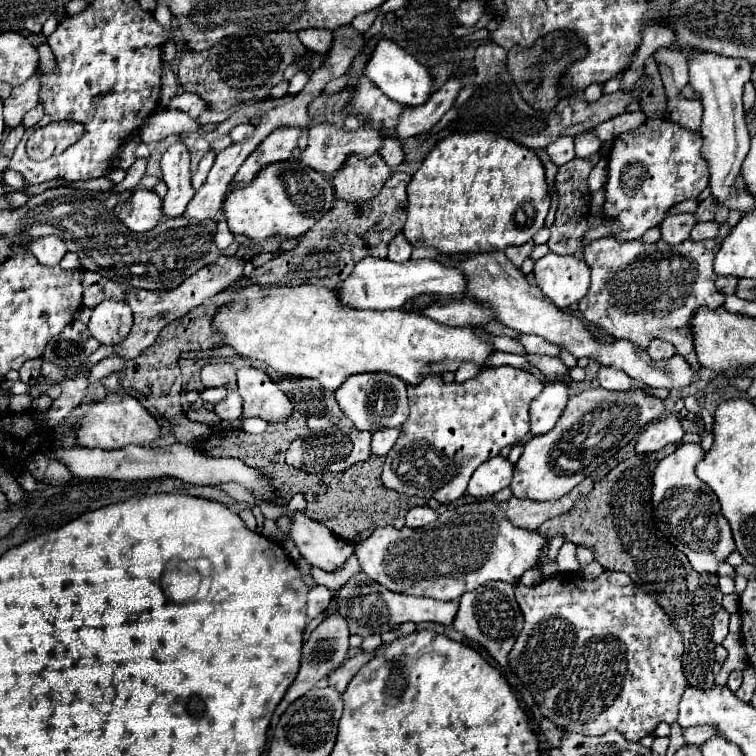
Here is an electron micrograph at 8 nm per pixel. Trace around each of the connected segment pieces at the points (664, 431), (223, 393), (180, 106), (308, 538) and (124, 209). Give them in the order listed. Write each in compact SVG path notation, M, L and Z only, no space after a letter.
M667 416L659 422L651 422L643 428L643 432L637 438L635 452L647 454L647 452L657 452L667 444L679 442L683 438L683 426L677 416Z
M205 388L201 392L201 398L207 400L207 402L211 402L211 404L217 404L217 402L221 402L221 400L227 398L227 390L225 388Z
M183 92L183 94L177 94L177 96L171 100L171 106L169 106L169 108L187 112L193 120L197 120L205 110L209 110L209 104L207 104L201 96L193 94L193 92Z
M291 512L289 516L293 518L293 528L287 536L297 544L303 558L325 572L341 570L353 554L353 544L335 536L327 526L303 516L303 512Z
M137 190L123 204L115 206L115 216L133 232L149 232L161 220L161 198L151 190Z

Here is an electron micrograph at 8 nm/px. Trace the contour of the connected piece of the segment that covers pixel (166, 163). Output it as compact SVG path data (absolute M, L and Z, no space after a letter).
M177 140L161 158L161 172L163 182L167 184L169 192L163 198L163 214L167 218L179 218L187 210L187 204L195 196L191 186L191 172L189 172L189 152L183 140Z

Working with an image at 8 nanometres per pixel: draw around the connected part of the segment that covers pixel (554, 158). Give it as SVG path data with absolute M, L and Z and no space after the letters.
M561 136L559 140L551 142L547 148L545 148L549 160L557 166L561 164L567 164L569 160L575 158L575 148L573 148L573 138L571 136Z

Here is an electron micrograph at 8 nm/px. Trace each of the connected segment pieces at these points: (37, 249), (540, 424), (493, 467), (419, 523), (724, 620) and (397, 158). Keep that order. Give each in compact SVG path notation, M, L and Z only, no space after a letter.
M47 236L47 238L37 238L31 246L27 248L13 248L10 254L15 255L15 252L19 250L31 250L35 254L35 258L39 260L39 264L45 264L45 266L57 266L63 256L67 254L67 246L63 240L59 240L57 236Z
M561 380L549 382L543 392L531 402L529 408L529 420L531 420L531 434L545 434L549 430L553 430L553 426L557 424L565 404L569 398L569 386Z
M495 456L487 460L487 464L475 470L475 476L471 476L469 480L467 494L473 498L493 496L495 492L509 486L511 472L513 472L513 464L503 456Z
M421 506L421 508L411 508L409 514L407 514L407 526L409 528L423 528L431 522L437 520L437 512L431 510L429 506Z
M721 608L715 614L715 622L713 622L713 642L721 644L723 638L727 636L727 632L729 632L729 612Z
M387 138L381 150L381 158L387 162L391 170L397 170L403 164L403 148L399 138Z

